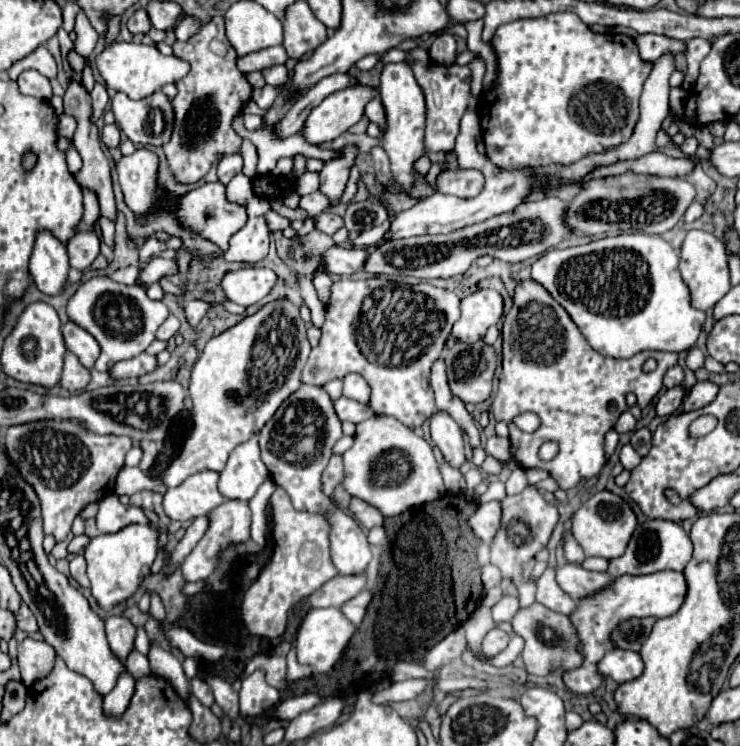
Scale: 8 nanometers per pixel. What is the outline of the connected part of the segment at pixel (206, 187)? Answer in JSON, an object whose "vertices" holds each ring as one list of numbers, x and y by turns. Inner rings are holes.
{"vertices":[[210,182,194,188,192,192,178,200,174,214,182,226,196,230,202,238,212,240,214,244,218,244,222,252,228,250,232,234,236,234,246,224,246,210,240,204,232,204,226,200,226,186,222,182]]}

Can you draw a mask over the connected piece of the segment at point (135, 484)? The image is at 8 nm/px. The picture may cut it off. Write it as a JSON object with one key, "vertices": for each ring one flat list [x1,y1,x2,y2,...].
{"vertices":[[124,466,116,478,114,492,118,496,132,496,138,490,156,490,165,494,167,488,160,482,160,479,153,479,140,470,139,467]]}

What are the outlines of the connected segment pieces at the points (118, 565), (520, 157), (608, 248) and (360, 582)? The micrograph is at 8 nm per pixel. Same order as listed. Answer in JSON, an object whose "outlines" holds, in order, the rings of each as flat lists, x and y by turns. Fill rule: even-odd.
{"outlines":[[[152,520,148,524,130,524,114,534,100,534,90,540,86,546,88,560,88,578,92,582,92,596,104,610,110,610,114,604,130,598,144,576,150,574,150,566,158,551,158,524]],[[558,12,558,14,548,14,544,18,536,20,516,20,498,26,494,38,492,38,492,48,498,58,498,76,492,84,490,90,482,90,478,96,478,116,480,116,480,126,482,126,482,140,486,144,486,156,500,168,504,170,518,170,524,166,538,166,538,164,572,164,580,160,586,154,592,152,602,152,606,148,618,146,628,140,632,134,636,122,638,122,638,100,642,94,642,84,648,78,648,72,652,70,652,64,642,62,638,56,638,48,632,38,622,36,622,34,596,34,592,32,576,14,572,12]],[[634,232,564,250,550,250,532,264,532,278,566,308,588,344,610,358,632,358,642,350,690,350,706,320,706,312,692,308,690,290,678,272,678,254,662,236]],[[334,576,320,590,310,596,312,608,340,608,352,596,356,596,366,584,366,576]]]}

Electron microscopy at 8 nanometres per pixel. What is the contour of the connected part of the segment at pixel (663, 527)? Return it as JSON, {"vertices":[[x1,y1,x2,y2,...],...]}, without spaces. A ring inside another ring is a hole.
{"vertices":[[648,520,648,522,642,522,636,526,626,552,620,558,610,560,608,572,614,578,622,576,622,574,634,574,634,576,636,574,652,574,658,570,682,572,690,558,692,558,692,542,680,524,674,524,668,520],[658,530,660,530,660,538,658,538]]}

